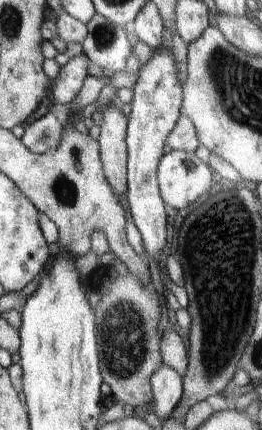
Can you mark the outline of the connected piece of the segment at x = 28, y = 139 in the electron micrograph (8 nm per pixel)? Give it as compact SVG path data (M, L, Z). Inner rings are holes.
M50 111L31 125L25 126L24 135L20 140L31 153L44 154L59 147L63 130L63 121Z

